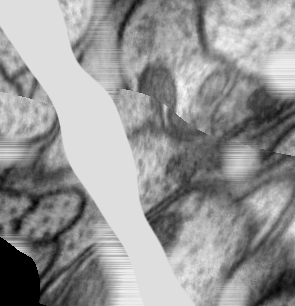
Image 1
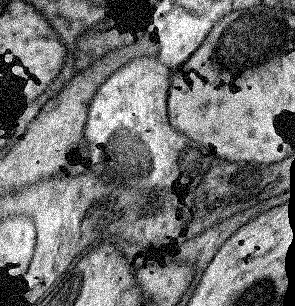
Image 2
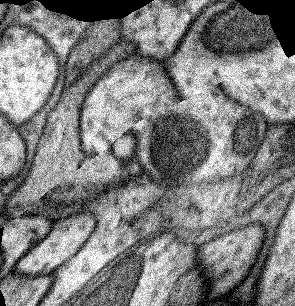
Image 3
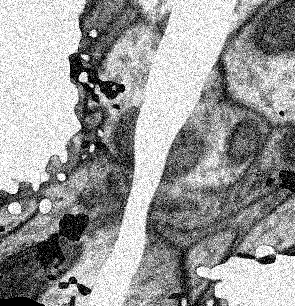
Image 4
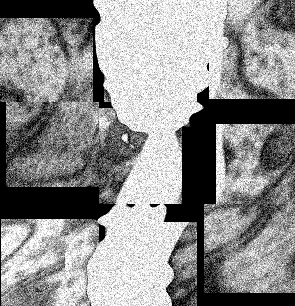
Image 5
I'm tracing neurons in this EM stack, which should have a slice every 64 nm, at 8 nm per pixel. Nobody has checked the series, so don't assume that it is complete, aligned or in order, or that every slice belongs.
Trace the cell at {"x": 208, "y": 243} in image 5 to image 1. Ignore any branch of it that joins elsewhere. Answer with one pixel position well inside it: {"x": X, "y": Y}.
{"x": 268, "y": 204}

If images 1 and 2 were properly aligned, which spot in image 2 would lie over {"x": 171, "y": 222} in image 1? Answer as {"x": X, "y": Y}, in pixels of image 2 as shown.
{"x": 81, "y": 279}

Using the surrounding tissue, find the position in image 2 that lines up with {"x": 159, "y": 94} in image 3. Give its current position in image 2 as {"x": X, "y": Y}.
{"x": 154, "y": 107}

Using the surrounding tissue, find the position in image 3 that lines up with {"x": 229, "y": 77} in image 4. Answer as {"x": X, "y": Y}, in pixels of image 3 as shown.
{"x": 179, "y": 89}

